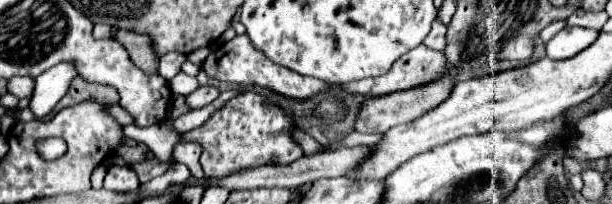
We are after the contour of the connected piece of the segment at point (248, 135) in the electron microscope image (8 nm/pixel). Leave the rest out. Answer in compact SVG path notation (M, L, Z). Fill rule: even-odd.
M246 92L230 100L222 110L218 110L206 124L194 128L184 136L184 142L196 140L204 146L200 164L210 180L220 180L224 176L242 172L246 168L258 168L266 164L292 164L302 158L300 144L292 138L294 120L286 112L272 104L266 96L258 92Z

